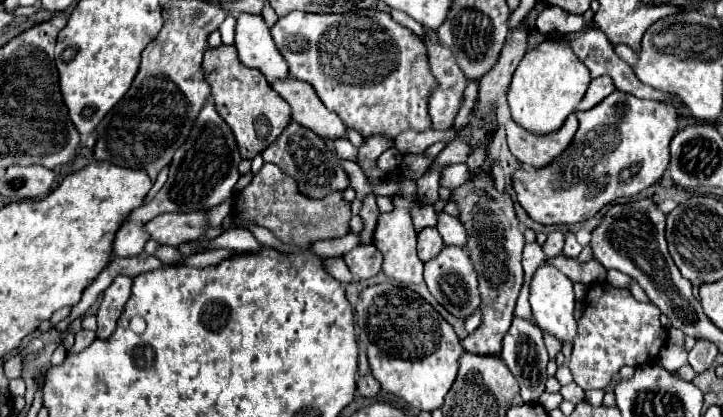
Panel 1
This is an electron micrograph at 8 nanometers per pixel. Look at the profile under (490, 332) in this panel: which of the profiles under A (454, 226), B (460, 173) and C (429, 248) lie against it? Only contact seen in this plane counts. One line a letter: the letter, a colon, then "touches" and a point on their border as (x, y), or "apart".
A: touches (464, 230)
B: touches (461, 182)
C: apart

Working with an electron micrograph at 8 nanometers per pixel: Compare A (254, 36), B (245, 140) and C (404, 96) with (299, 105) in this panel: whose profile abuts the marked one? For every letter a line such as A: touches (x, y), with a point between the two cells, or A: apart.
A: touches (279, 78)
B: touches (284, 99)
C: touches (320, 99)

